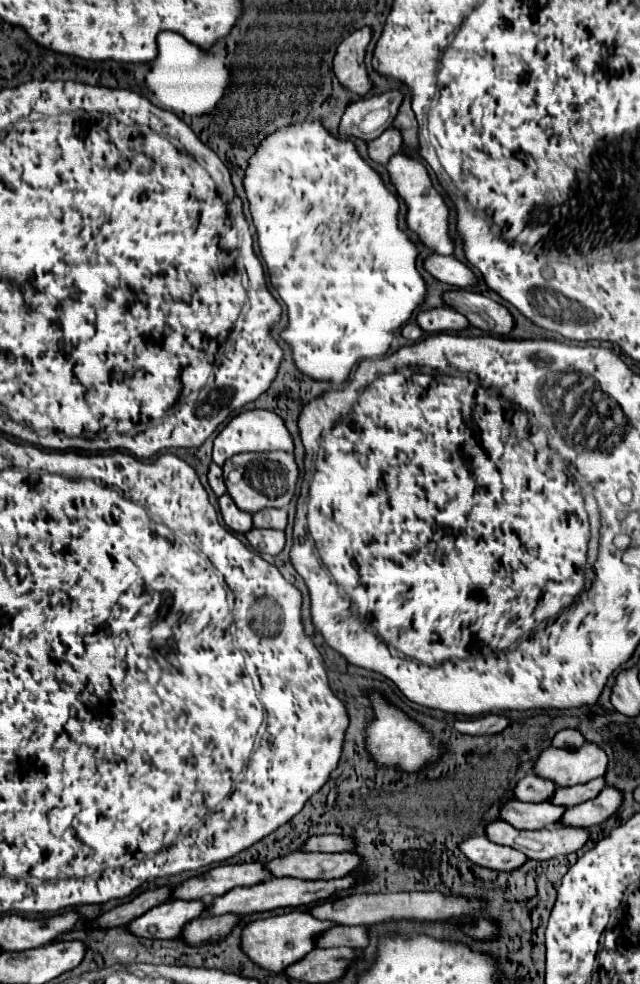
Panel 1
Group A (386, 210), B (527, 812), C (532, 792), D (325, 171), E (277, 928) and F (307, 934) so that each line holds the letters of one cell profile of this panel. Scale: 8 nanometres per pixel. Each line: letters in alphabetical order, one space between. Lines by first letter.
A D
B
C
E F

